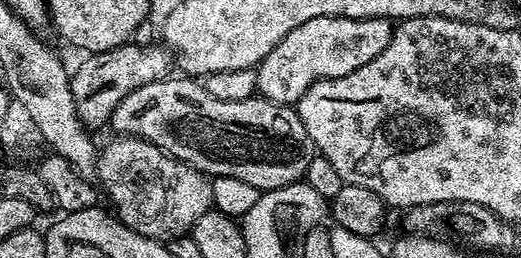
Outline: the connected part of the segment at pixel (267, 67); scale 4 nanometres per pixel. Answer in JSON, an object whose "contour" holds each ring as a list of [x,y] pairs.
{"contour":[[[314,17],[306,25],[298,25],[294,33],[286,33],[274,49],[255,68],[256,90],[272,103],[295,105],[319,79],[346,77],[354,69],[362,69],[366,61],[374,61],[386,45],[390,45],[394,23],[391,19],[351,19],[350,17]]]}

